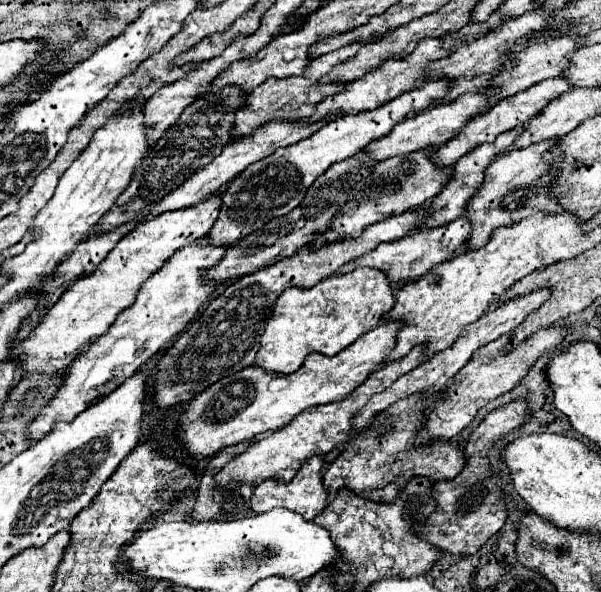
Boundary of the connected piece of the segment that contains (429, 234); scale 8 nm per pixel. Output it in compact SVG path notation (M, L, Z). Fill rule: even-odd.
M466 216L450 222L450 224L444 224L440 228L432 228L432 230L420 230L420 232L414 232L414 234L406 234L402 240L394 240L394 242L384 242L380 244L378 248L374 248L372 252L344 264L340 268L340 274L348 274L352 272L354 268L360 268L360 266L368 266L368 268L376 268L376 270L382 270L390 282L402 282L402 280L416 280L420 276L424 276L432 266L440 264L440 262L446 262L448 258L454 256L456 250L460 250L466 240L468 240L468 234L470 234L470 222Z

